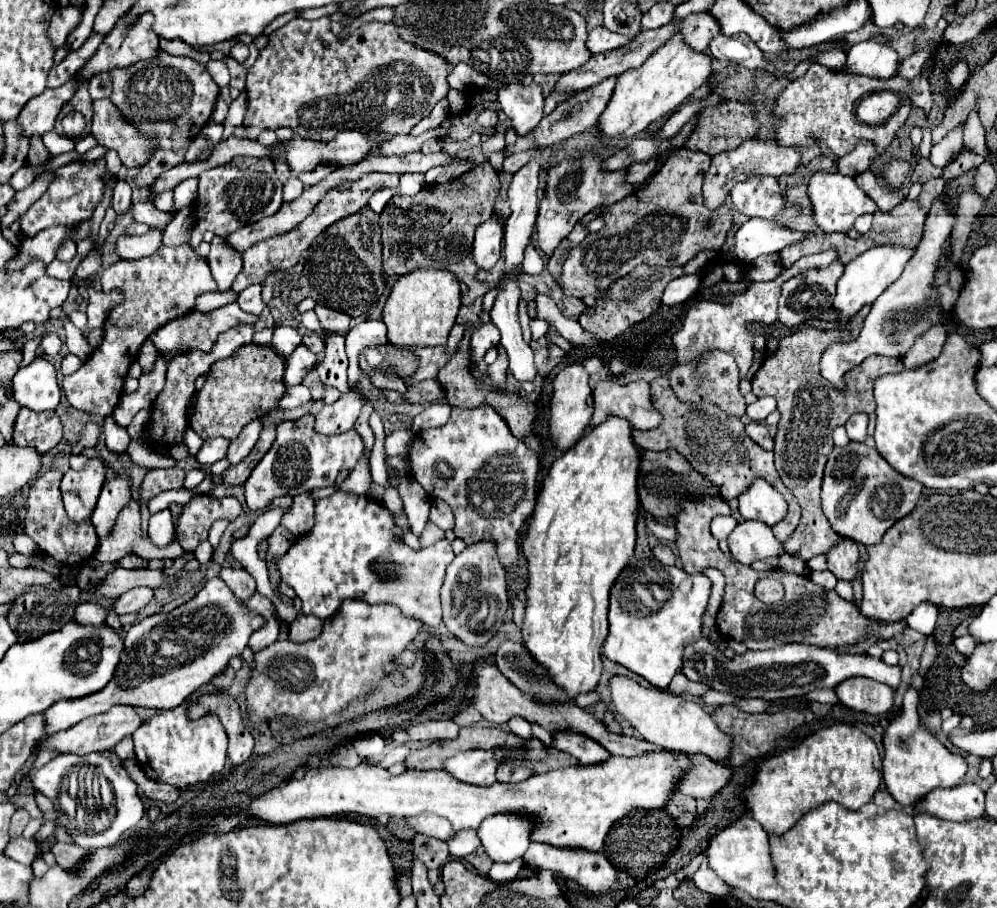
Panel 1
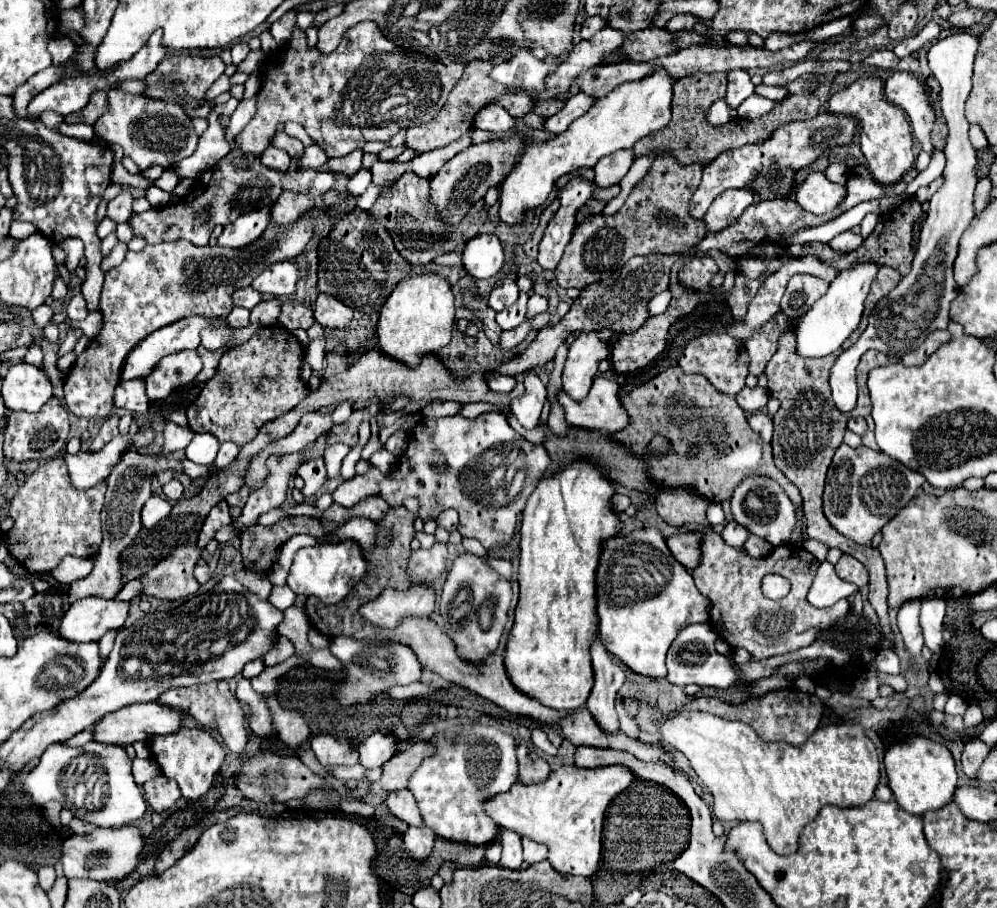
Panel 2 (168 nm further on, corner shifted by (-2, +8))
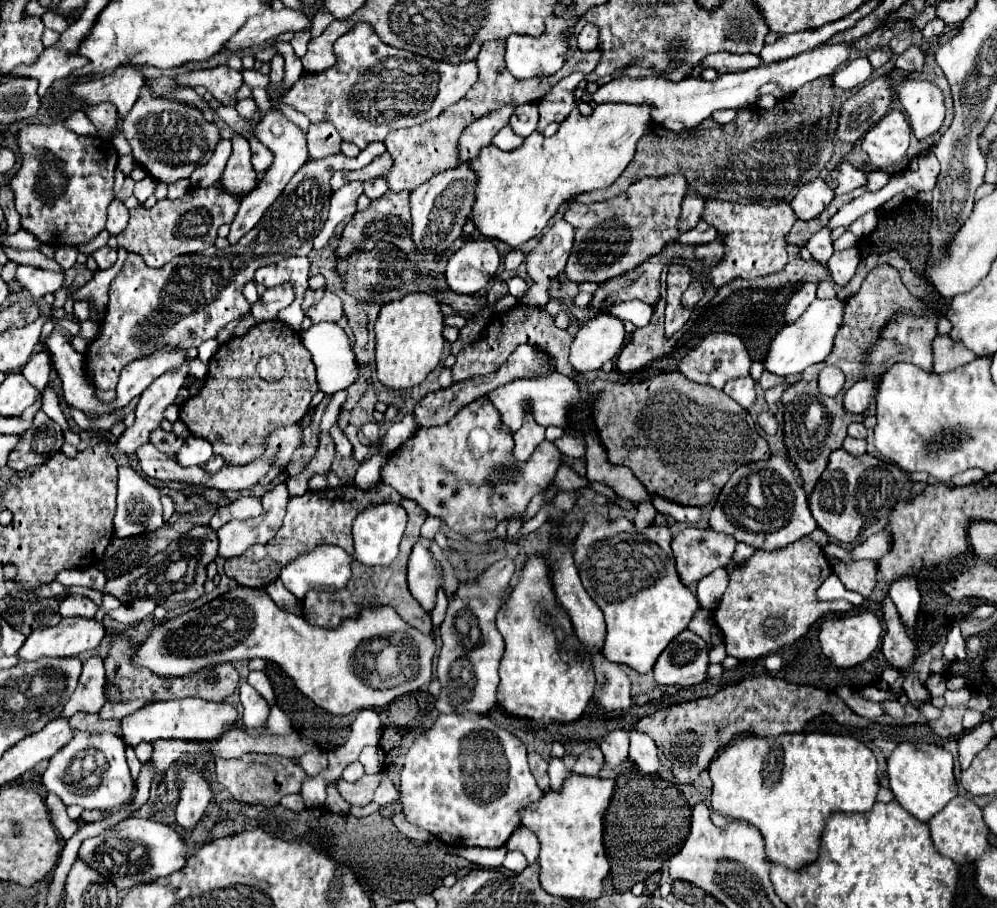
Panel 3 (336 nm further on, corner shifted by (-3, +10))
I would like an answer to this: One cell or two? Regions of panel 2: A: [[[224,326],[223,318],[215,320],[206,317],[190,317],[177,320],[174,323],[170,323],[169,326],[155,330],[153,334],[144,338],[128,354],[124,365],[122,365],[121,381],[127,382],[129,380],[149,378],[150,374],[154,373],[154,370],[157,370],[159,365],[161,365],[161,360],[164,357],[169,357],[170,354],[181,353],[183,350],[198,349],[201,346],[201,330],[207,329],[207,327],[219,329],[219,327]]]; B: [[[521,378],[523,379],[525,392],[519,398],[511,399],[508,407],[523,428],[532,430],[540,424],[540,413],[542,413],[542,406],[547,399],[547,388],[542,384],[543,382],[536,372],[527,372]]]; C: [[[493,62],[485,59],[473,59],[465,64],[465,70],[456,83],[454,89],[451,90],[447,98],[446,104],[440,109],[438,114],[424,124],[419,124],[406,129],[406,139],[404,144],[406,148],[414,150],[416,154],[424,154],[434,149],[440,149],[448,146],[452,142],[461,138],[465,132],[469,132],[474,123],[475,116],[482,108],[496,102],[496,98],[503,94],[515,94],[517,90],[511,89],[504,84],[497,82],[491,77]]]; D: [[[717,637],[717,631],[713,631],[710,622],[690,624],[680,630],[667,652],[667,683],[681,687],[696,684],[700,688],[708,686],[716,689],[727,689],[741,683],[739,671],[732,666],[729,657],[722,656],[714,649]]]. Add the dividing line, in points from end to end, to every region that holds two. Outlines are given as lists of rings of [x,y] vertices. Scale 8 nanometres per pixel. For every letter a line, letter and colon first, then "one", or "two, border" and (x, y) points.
A: one
B: one
C: one
D: one

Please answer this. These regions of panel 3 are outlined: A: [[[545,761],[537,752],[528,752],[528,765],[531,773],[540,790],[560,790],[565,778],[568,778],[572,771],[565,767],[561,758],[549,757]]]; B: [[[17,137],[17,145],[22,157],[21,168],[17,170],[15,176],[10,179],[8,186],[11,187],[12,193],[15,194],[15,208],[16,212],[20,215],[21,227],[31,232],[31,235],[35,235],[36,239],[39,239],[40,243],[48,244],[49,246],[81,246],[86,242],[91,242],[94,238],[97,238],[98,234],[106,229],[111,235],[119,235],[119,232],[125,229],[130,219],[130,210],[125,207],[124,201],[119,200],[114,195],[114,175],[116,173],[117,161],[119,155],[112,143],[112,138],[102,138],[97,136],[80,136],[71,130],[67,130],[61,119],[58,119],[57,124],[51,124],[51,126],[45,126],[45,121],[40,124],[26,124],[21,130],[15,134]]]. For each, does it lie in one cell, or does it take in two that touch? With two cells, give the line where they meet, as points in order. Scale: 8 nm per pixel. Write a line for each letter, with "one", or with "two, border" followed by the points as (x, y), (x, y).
A: two, border (548, 761), (547, 775), (550, 789)
B: two, border (115, 196), (107, 206), (106, 228)

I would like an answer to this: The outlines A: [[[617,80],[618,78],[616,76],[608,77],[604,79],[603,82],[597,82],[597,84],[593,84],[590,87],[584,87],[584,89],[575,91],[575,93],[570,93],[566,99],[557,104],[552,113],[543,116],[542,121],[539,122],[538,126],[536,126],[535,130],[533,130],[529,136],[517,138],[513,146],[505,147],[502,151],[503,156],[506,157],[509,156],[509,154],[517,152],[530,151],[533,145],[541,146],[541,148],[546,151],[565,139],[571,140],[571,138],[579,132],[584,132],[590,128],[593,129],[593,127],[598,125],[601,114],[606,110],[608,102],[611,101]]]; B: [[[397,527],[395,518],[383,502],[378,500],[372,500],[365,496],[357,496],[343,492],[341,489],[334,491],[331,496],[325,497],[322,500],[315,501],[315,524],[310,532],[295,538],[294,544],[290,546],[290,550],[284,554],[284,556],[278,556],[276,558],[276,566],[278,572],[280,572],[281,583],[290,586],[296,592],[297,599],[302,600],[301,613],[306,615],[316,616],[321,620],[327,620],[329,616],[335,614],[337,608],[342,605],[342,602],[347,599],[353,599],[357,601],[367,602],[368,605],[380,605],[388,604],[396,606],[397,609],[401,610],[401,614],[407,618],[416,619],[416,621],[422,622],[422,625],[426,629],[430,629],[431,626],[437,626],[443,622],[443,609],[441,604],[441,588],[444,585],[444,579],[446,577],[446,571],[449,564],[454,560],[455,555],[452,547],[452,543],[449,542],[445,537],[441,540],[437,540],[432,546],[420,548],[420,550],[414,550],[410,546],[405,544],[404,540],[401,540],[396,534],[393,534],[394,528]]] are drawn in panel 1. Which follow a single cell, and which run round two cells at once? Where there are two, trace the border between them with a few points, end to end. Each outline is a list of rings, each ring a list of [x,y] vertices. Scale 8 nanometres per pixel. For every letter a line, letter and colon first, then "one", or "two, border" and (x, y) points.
A: one
B: one

